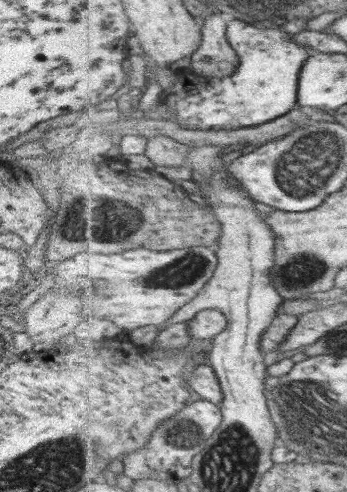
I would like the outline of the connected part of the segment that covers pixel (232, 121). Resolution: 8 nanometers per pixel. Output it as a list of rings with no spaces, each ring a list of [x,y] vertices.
[[[229,18],[227,24],[227,39],[230,46],[239,55],[238,68],[228,77],[210,77],[194,73],[190,69],[174,71],[173,83],[167,91],[167,96],[161,102],[166,102],[167,107],[175,111],[175,119],[182,128],[209,130],[238,130],[239,128],[263,125],[286,115],[294,109],[298,101],[298,77],[302,71],[304,61],[313,55],[312,49],[300,46],[290,41],[290,34],[281,28],[258,28],[244,20]]]

